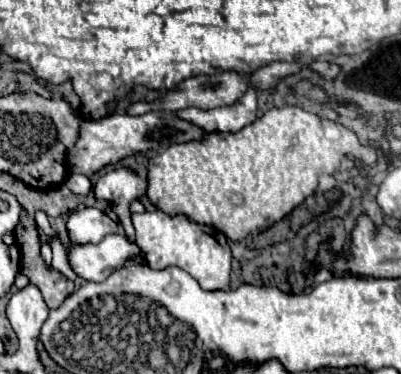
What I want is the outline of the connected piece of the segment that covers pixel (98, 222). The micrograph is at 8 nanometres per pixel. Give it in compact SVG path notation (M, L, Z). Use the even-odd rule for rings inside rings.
M79 208L67 220L69 240L77 244L95 244L103 236L117 232L117 224L99 208Z

